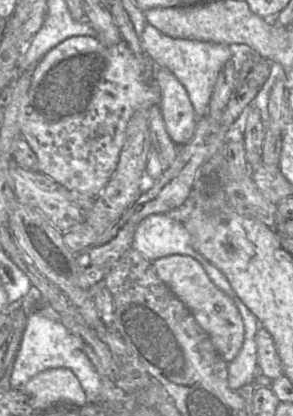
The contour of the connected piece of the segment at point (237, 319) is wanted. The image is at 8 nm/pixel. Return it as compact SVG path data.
M173 254L152 262L157 276L191 311L217 352L226 362L232 362L242 348L245 337L244 323L233 300L215 286L202 265L193 257Z

